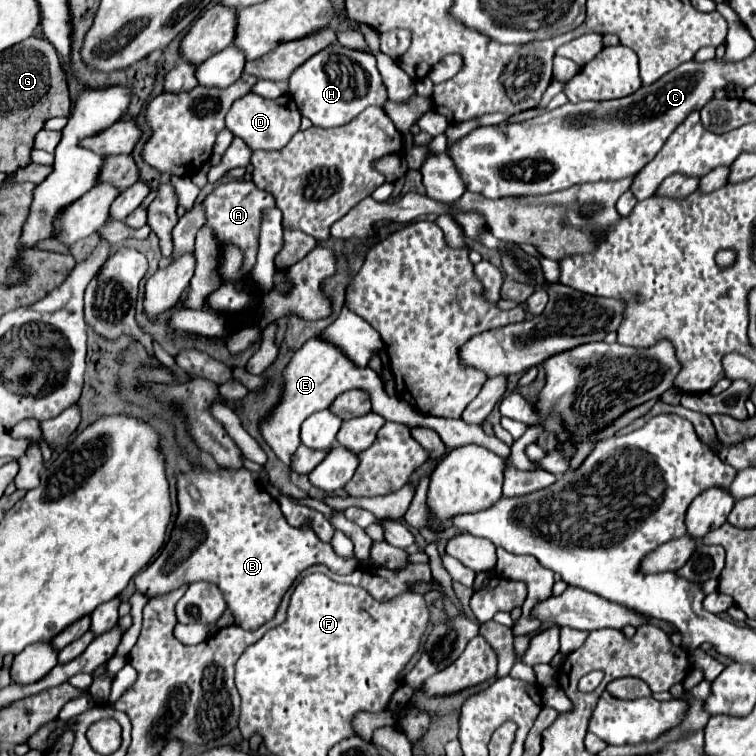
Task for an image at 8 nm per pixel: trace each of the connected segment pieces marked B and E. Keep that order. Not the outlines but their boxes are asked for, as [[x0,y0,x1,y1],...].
[[135,468,359,630],[261,336,511,464]]

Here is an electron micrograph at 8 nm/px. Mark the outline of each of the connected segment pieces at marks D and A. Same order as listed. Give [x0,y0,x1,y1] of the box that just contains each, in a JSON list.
[[225,92,301,150],[205,180,275,276]]

